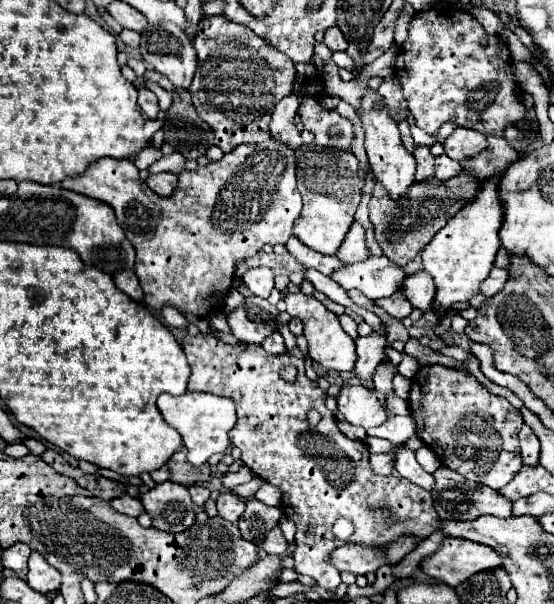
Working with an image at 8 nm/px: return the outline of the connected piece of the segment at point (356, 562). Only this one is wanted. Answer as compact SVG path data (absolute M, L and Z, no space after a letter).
M402 536L386 550L376 550L360 544L344 544L330 554L328 562L334 564L334 568L340 572L368 574L368 572L376 572L384 564L400 562L414 548L416 548L416 540L412 536Z

